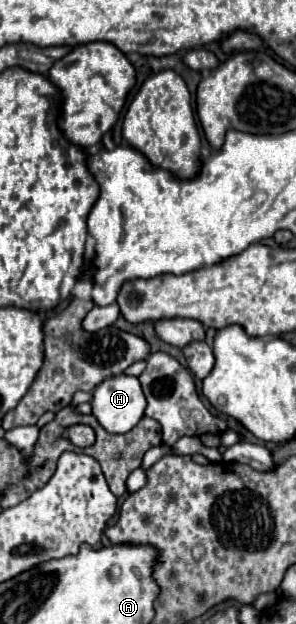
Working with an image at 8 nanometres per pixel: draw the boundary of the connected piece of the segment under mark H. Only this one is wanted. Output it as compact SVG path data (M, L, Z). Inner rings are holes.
M119 375L93 391L93 415L109 433L127 433L143 419L147 399L137 377Z

